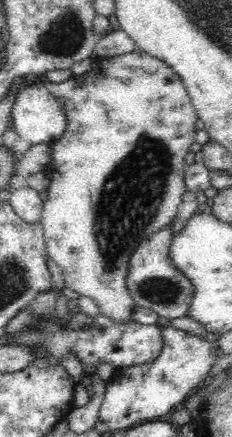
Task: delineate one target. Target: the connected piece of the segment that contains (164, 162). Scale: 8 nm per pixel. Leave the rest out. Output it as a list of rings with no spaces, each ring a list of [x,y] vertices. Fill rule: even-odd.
[[[135,51],[122,54],[121,56],[94,58],[91,71],[82,75],[73,75],[68,80],[61,83],[54,83],[44,79],[41,85],[56,98],[66,98],[66,130],[58,142],[51,143],[52,160],[43,171],[48,181],[48,200],[43,202],[43,211],[40,224],[43,226],[46,253],[60,270],[64,278],[65,286],[78,292],[82,296],[89,296],[99,307],[99,312],[114,321],[120,323],[133,321],[133,310],[136,304],[128,292],[125,278],[130,268],[130,256],[134,254],[140,242],[146,240],[152,233],[166,228],[174,222],[178,214],[178,209],[182,203],[182,198],[187,191],[185,188],[185,171],[188,168],[185,156],[190,152],[190,147],[196,142],[196,121],[198,114],[192,106],[191,98],[186,92],[182,79],[164,61],[150,56],[146,52]]]

